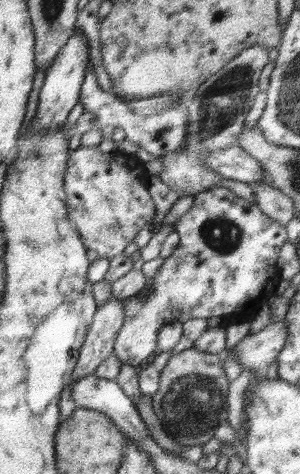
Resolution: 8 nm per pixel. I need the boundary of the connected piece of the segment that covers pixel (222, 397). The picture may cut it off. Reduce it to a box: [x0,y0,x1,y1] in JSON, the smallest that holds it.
[152,346,228,446]

